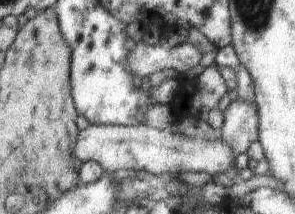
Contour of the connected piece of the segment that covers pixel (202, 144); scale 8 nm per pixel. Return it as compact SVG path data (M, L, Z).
M88 124L86 129L79 130L72 155L82 162L98 162L108 174L116 173L120 169L134 169L136 172L148 171L156 176L169 173L174 179L179 179L184 172L207 173L212 177L216 173L226 173L235 165L236 158L230 146L219 136L215 140L192 139L178 132L171 132L169 127L157 130L143 124Z

